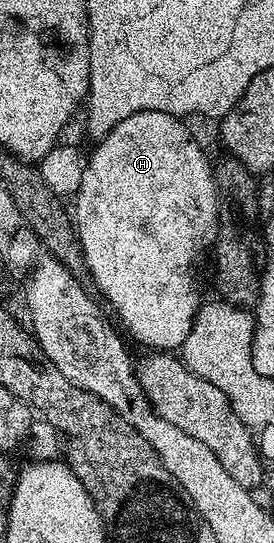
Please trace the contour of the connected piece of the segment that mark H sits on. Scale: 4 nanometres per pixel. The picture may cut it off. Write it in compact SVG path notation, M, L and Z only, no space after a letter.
M161 109L149 111L137 111L129 118L123 118L119 126L115 126L108 135L102 137L96 144L97 149L86 159L83 179L80 182L80 190L75 197L75 210L73 220L77 229L78 240L84 254L85 264L89 268L92 283L97 283L97 288L109 299L111 307L117 311L117 316L129 327L129 332L141 344L146 344L149 350L177 350L187 338L187 334L193 328L193 320L197 316L197 309L202 303L202 289L197 287L192 276L192 259L196 259L197 253L205 248L213 236L214 230L214 205L212 181L208 168L205 166L203 152L196 144L195 138L185 128L184 119L165 114Z

